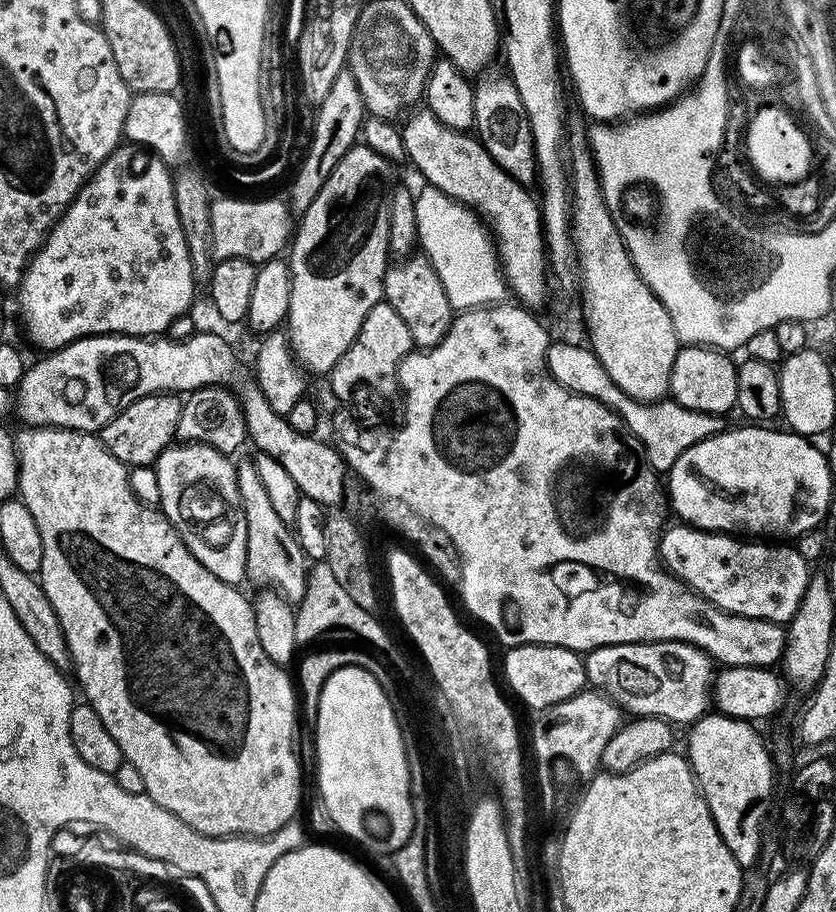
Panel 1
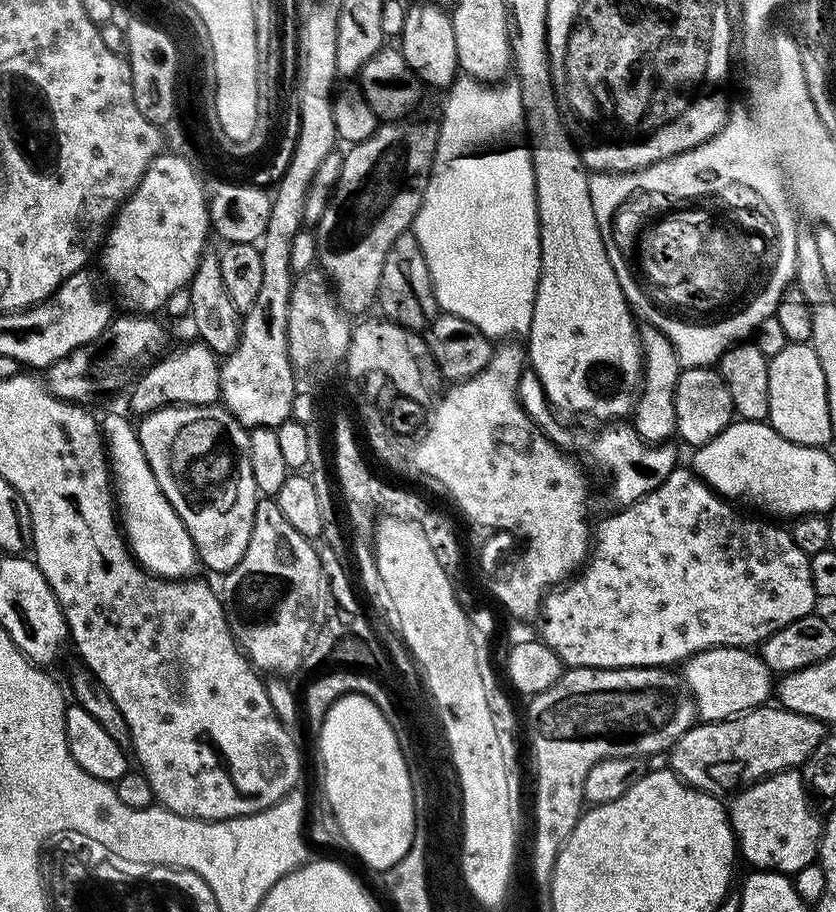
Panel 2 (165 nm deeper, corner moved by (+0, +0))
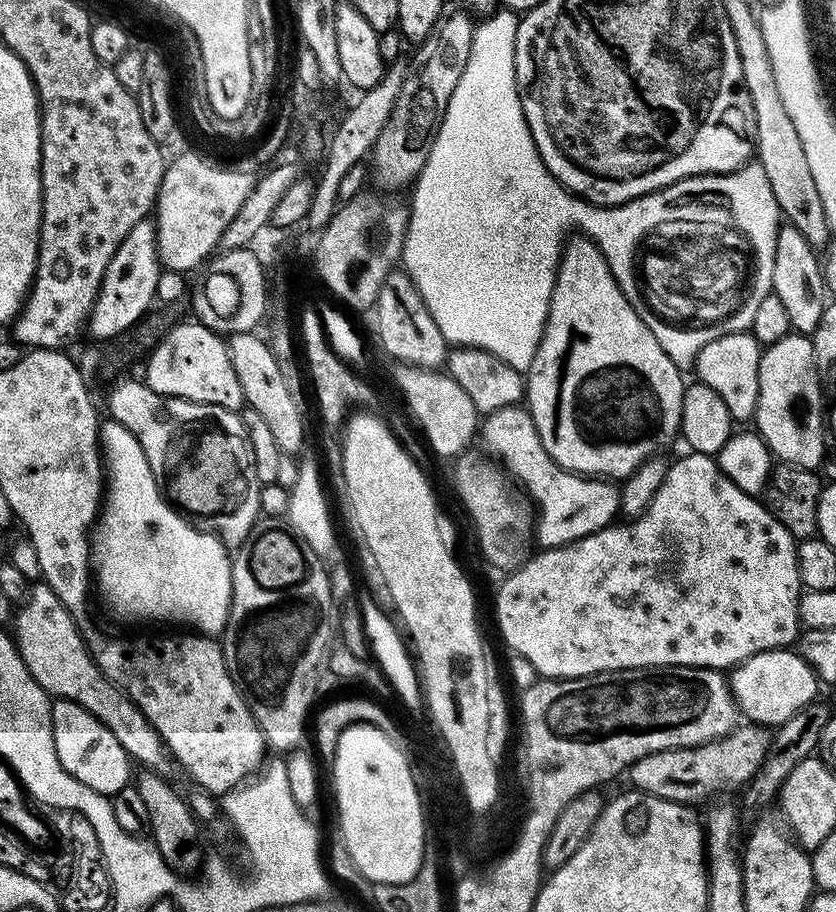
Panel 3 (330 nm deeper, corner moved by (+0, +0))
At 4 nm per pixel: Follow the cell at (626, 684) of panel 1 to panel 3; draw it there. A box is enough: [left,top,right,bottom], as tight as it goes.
[728,648,818,726]

